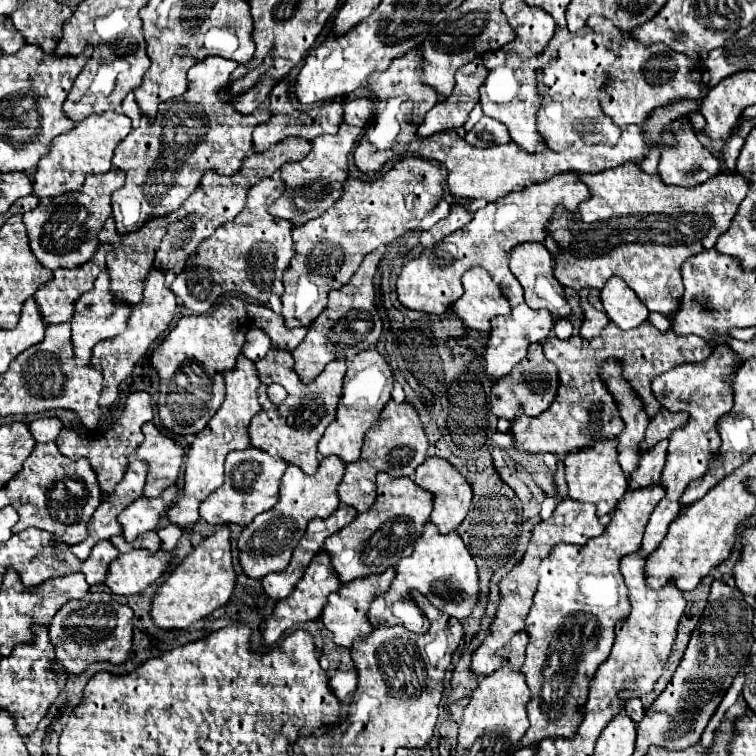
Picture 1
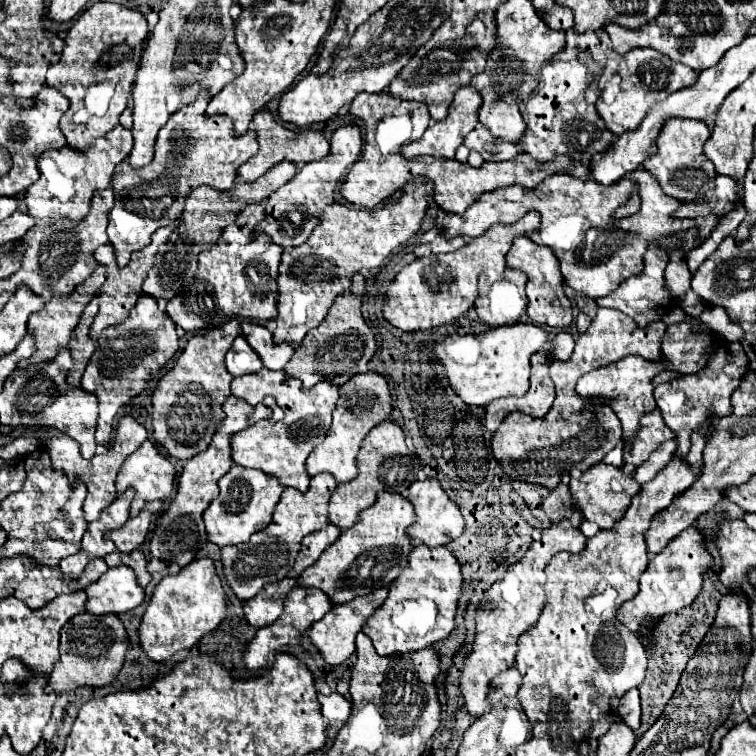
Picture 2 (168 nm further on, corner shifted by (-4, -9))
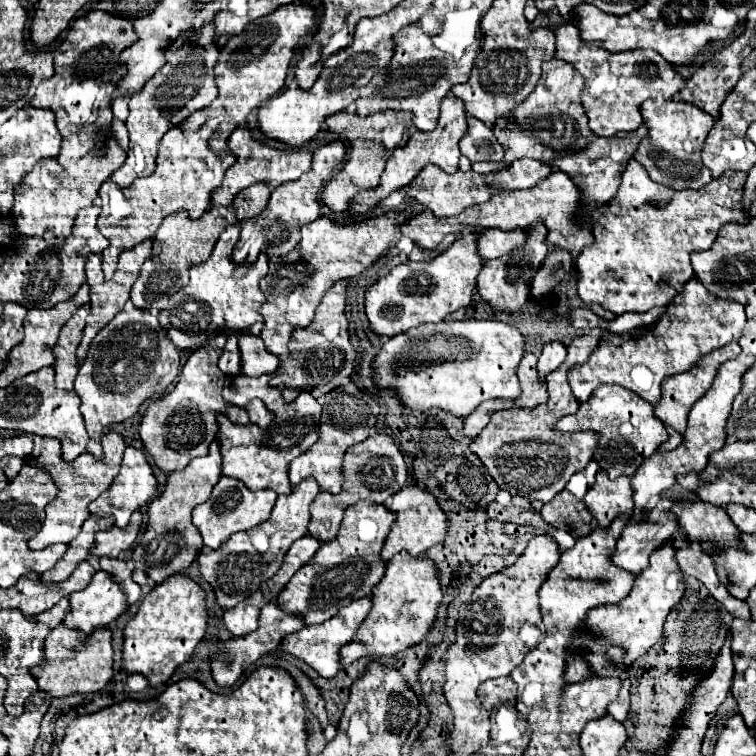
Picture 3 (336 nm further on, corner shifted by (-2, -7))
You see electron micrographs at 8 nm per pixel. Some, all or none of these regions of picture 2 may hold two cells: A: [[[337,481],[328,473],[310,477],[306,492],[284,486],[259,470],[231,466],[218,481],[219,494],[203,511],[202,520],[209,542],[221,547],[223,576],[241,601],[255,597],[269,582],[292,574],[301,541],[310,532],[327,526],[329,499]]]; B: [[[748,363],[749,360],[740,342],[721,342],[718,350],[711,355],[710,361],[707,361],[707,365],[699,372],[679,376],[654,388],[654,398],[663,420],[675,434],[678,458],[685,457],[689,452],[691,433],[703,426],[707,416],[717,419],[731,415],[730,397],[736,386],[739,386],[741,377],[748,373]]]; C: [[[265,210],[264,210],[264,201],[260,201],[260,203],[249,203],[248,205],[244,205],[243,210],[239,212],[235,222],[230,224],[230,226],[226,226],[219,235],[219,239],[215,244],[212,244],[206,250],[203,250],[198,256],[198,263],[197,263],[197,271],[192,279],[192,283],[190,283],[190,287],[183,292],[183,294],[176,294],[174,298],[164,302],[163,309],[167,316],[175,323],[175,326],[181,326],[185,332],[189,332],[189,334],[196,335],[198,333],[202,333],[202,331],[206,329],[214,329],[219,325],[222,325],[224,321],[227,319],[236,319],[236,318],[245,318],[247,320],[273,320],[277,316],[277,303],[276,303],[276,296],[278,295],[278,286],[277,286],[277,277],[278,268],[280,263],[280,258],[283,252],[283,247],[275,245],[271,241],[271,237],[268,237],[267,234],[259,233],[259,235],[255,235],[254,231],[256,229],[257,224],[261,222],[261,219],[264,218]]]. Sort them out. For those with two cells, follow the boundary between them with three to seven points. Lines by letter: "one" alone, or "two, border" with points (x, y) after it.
A: two, border (284, 488), (272, 513), (271, 521), (263, 529), (255, 532), (241, 544), (221, 547)
B: one
C: one

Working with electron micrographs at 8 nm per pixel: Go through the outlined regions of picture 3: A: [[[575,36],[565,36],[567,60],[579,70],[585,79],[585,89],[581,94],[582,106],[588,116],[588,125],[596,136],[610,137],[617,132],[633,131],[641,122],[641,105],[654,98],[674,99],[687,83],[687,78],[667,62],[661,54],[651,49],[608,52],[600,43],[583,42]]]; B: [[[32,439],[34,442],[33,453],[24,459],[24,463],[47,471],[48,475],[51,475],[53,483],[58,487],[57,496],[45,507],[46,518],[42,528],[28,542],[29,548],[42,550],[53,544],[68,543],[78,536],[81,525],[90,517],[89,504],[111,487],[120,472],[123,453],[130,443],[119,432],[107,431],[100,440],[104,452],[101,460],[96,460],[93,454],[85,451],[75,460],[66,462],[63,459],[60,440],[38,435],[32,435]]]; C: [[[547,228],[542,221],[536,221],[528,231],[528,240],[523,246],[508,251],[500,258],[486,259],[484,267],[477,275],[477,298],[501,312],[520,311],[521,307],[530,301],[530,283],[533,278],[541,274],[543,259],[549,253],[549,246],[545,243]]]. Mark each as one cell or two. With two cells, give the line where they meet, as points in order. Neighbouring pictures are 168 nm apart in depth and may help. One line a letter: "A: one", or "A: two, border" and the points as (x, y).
A: one
B: one
C: one

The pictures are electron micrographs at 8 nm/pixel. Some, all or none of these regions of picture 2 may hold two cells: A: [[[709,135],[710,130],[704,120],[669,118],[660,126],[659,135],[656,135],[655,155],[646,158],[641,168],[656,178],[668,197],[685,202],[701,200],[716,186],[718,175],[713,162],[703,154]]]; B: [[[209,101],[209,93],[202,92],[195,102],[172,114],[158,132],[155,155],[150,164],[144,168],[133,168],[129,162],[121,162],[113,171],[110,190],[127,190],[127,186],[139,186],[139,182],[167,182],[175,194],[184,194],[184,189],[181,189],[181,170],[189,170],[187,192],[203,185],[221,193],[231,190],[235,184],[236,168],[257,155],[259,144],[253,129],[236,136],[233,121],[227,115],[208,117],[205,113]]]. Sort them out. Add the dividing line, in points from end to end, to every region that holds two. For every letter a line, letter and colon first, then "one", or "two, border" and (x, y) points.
A: one
B: one

